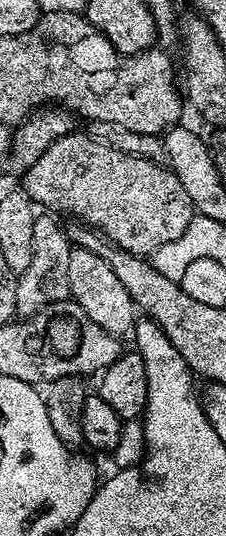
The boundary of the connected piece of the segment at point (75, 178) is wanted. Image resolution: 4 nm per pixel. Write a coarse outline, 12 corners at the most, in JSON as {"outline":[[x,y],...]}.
{"outline":[[86,132],[52,143],[26,195],[139,256],[196,213],[165,165]]}

